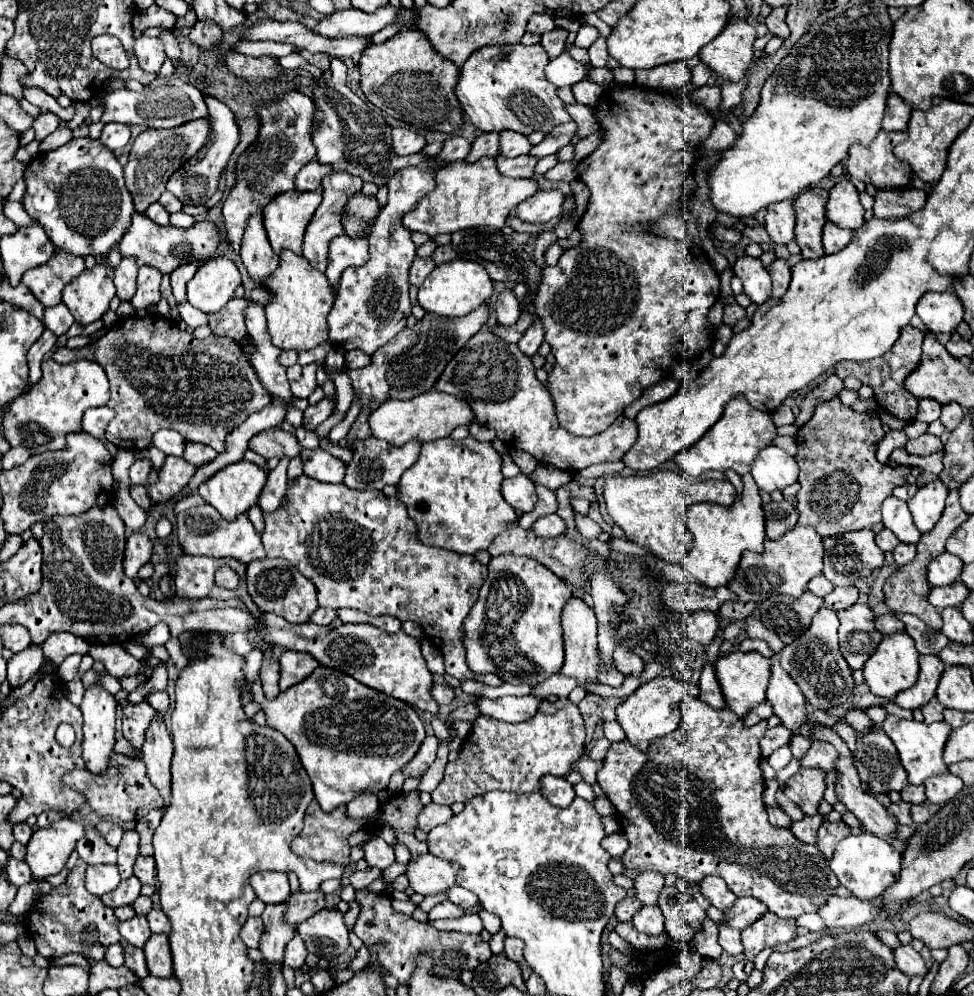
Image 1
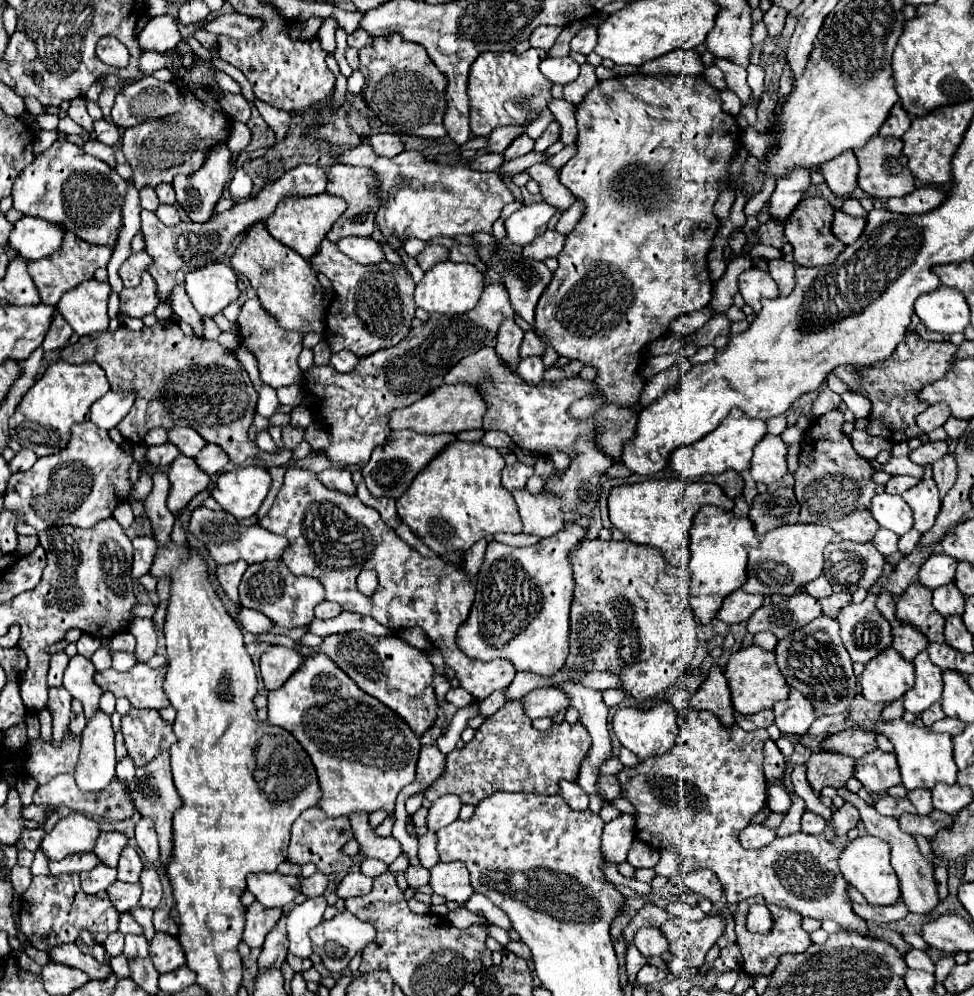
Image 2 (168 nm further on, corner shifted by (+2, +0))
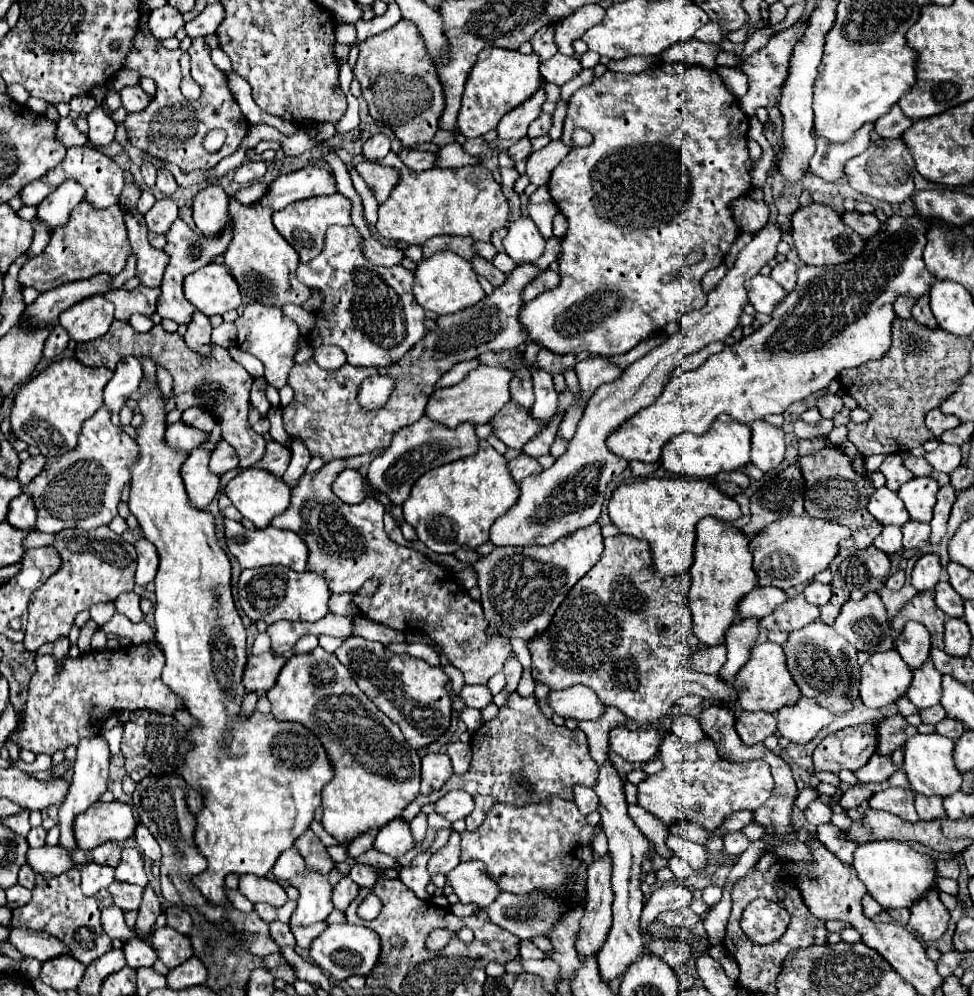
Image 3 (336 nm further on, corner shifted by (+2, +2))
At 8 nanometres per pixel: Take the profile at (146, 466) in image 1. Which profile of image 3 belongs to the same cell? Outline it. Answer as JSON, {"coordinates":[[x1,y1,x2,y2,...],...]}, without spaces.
{"coordinates":[[183,422,171,424,165,432,165,442,173,450,185,450,191,452,195,450,203,440,207,440,207,434,201,434,199,430,193,430,191,426,185,426]]}

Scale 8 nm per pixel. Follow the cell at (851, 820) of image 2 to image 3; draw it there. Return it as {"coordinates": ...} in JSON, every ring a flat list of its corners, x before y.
{"coordinates":[[851,786,851,788,847,788,843,794,841,794,841,800,839,800,839,804,841,804,841,808,847,812,847,810,855,810,863,800,869,800,871,798,871,790,869,788,865,788,865,786]]}

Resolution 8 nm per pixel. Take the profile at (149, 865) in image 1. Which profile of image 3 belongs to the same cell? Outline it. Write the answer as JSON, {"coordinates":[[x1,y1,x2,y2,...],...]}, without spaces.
{"coordinates":[[147,884,147,886,145,886,145,892,143,892,143,902,141,902,141,906,139,906,139,918,137,918,137,924,135,924,135,928,139,930,139,932,137,932,139,938,145,940,145,938,151,936,151,926,153,926,153,922,157,920,157,916,159,916,161,912,163,912,163,910,161,910,159,898,157,898,157,894,153,892,151,884]]}

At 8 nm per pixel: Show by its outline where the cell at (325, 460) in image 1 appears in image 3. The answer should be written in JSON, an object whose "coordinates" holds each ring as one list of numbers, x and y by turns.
{"coordinates":[[343,470,333,480,333,492,347,504,359,504,363,502,363,476,357,470]]}

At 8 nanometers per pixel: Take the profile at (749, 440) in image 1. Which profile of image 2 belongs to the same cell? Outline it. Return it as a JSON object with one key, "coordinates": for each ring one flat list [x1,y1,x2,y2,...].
{"coordinates":[[733,408,729,412,729,416,709,436,703,436,701,440,697,440,697,444,689,446,689,454,683,454,683,448,677,448,669,456,669,462,671,462,673,470,677,470,687,480,703,476,703,474,723,474,725,470,743,472,743,470,749,468,755,444,765,434,767,434,767,424,765,422,753,420,753,418,745,416,739,408]]}

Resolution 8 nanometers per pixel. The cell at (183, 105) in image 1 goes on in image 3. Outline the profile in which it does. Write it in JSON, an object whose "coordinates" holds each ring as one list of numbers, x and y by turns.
{"coordinates":[[127,86,119,94,121,94,121,106,129,114,135,114,135,112,145,110,147,104,151,102,151,96,141,86]]}

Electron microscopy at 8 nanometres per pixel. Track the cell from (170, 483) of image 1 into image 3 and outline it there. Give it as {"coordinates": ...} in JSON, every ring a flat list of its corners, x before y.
{"coordinates":[[195,448,181,466,181,478,189,502,199,510,205,508,205,504,209,504,215,498,219,488,219,476,213,476,213,472,209,472,207,462,209,462,209,452]]}

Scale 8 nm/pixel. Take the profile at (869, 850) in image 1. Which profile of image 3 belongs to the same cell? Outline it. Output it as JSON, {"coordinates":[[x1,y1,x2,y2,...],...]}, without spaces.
{"coordinates":[[865,842,859,844,853,854,853,868,859,876,859,880,867,886,867,892,887,910,887,908,903,908,911,906,915,900,919,900,935,882,935,860,929,856,923,856,909,848,903,842]]}

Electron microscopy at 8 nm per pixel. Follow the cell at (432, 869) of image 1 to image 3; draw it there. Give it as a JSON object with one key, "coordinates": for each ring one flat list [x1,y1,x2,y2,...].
{"coordinates":[[477,860,459,862,447,874,447,882,451,884,453,892,459,896,459,902,463,904,473,902,479,908,489,906,489,902,493,902,493,898,499,894,489,874,485,874,483,862,477,862]]}

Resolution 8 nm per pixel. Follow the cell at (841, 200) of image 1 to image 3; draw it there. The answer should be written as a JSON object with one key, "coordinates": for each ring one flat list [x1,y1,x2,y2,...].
{"coordinates":[[873,124,863,126,849,142,833,146,831,142,825,142,825,138,817,138,817,152,811,158,811,172,825,182,837,182,839,178,845,176,843,168,849,158,859,156,865,152,871,144,869,132,873,130]]}

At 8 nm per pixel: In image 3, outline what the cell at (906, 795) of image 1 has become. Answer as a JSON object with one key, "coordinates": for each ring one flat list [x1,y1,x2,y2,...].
{"coordinates":[[917,794,915,796,915,808,917,808,917,814,921,820,933,820,933,818,945,818,947,816,941,796]]}

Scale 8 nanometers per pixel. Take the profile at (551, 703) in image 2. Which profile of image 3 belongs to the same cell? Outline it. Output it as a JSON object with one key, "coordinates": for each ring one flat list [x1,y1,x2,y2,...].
{"coordinates":[[583,684,569,686,563,690,551,690,547,702,561,718,597,720,603,714,603,704,599,702,597,694,593,694,593,690]]}

